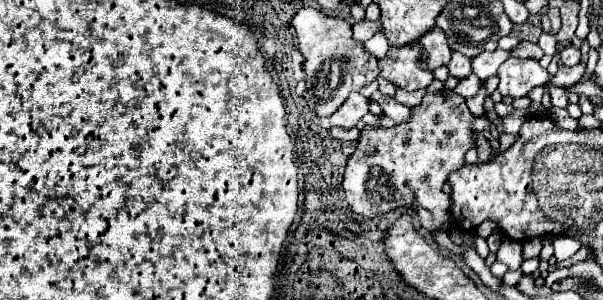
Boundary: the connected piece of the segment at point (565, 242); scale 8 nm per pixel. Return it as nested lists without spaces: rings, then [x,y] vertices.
[[[568,235],[552,237],[552,243],[554,243],[554,249],[556,249],[554,251],[556,261],[564,261],[564,259],[572,257],[582,247],[582,243],[576,237],[568,237]]]

